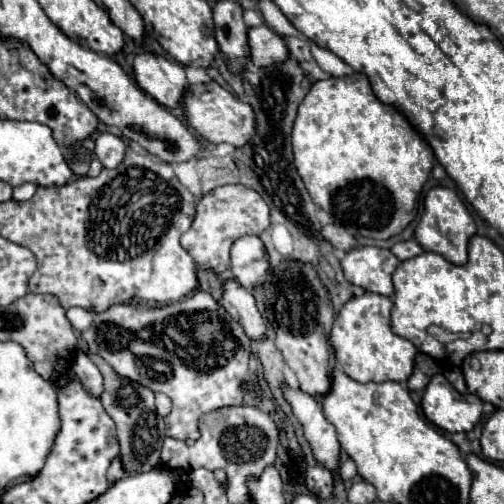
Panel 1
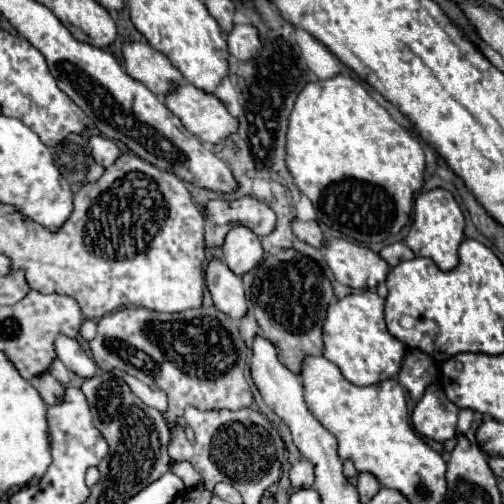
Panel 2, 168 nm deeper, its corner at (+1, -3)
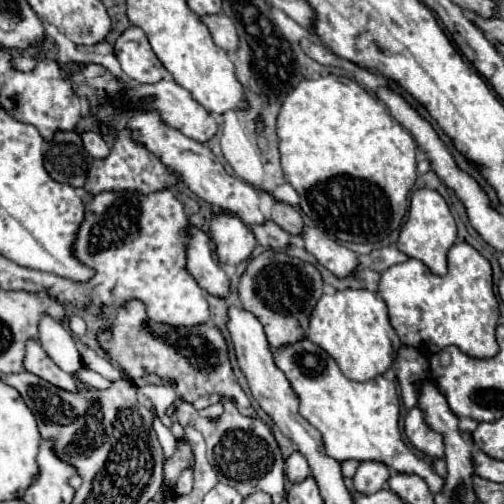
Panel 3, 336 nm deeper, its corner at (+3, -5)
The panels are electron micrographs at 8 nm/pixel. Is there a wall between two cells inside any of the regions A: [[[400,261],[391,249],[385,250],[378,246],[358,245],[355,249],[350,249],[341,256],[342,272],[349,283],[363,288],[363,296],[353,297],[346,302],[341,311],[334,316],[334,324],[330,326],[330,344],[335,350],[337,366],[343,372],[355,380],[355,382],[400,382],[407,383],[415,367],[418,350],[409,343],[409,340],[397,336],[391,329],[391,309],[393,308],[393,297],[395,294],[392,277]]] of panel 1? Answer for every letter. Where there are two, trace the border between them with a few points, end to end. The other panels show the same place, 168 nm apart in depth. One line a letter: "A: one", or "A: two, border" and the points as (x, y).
A: two, border (366, 291), (381, 293), (392, 298)

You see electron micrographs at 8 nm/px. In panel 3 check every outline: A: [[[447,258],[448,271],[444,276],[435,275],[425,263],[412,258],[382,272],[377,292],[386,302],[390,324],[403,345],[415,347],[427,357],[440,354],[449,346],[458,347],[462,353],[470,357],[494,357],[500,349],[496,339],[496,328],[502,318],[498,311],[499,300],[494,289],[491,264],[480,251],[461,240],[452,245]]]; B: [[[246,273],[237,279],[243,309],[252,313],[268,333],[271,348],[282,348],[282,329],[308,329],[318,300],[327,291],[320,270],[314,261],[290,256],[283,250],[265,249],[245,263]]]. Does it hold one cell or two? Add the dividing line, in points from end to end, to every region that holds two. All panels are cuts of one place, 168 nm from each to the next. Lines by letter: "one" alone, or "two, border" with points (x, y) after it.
A: one
B: one

